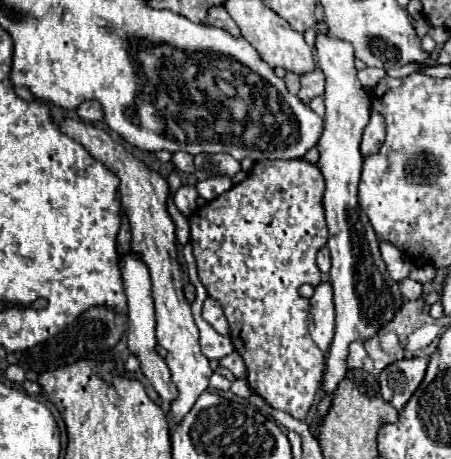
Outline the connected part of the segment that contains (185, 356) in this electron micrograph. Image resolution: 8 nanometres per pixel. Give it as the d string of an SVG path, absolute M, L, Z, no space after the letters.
M73 119L61 121L61 131L67 133L77 143L81 143L97 161L101 161L109 171L113 171L121 181L119 195L131 225L131 253L137 255L149 269L153 283L151 295L155 301L155 319L157 319L157 343L167 349L165 361L171 369L173 383L179 389L179 397L171 403L173 421L179 423L183 415L187 415L187 411L193 407L197 397L209 387L209 377L213 371L209 367L209 359L201 353L199 331L191 315L191 305L183 295L183 271L177 261L175 223L167 211L169 185L159 173L147 169L119 143L115 143L107 131Z

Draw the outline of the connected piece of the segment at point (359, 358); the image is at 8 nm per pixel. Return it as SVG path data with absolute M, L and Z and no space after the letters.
M353 341L349 345L349 355L347 355L347 365L353 369L361 369L363 367L363 357L365 357L365 347L361 341Z

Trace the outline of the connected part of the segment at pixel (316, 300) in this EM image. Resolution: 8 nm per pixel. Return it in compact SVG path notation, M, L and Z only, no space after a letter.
M319 283L315 293L309 299L309 333L319 349L327 349L331 345L335 333L335 307L333 307L333 289L331 283Z

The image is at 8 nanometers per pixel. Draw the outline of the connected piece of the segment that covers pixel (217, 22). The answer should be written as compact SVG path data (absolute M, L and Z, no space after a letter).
M213 7L213 9L209 11L207 23L209 23L209 25L215 25L215 27L225 29L225 31L227 31L227 33L231 33L233 37L241 37L237 23L229 17L229 13L225 11L225 7Z

